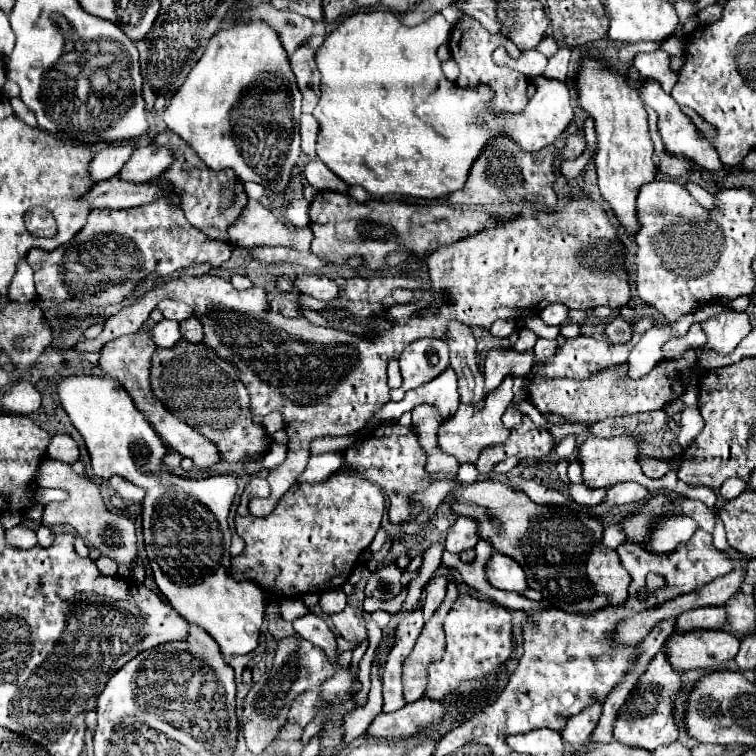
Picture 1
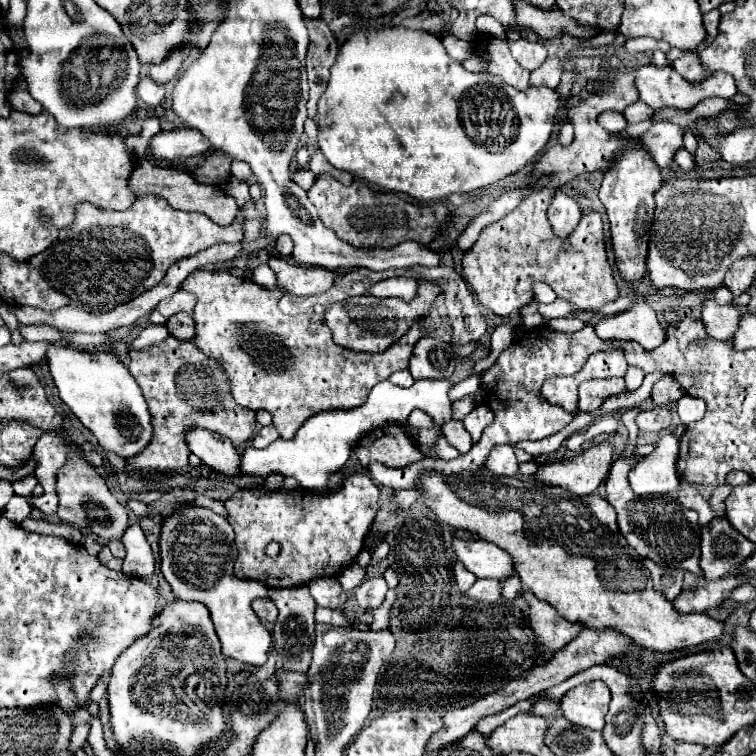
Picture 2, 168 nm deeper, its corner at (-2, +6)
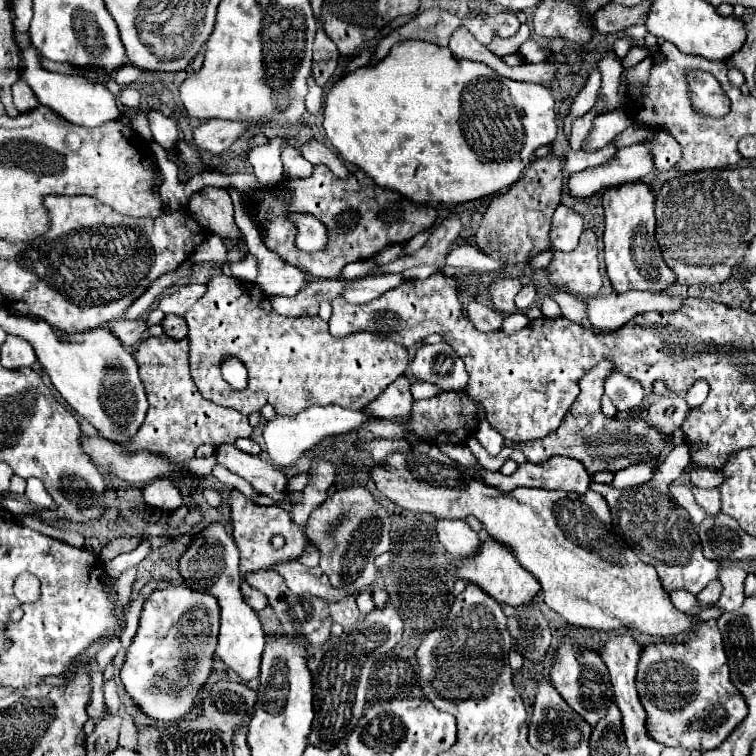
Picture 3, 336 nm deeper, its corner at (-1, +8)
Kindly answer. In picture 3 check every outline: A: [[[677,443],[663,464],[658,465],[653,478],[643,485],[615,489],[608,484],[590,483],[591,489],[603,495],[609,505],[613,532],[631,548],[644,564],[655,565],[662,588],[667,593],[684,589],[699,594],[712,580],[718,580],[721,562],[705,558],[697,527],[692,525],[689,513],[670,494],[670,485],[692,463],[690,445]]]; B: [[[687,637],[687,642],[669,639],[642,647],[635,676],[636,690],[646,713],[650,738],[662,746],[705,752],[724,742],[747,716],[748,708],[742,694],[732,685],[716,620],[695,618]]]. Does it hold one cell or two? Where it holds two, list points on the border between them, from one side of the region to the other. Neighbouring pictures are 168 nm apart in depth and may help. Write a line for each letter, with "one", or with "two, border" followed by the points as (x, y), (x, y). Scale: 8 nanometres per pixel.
A: one
B: one

